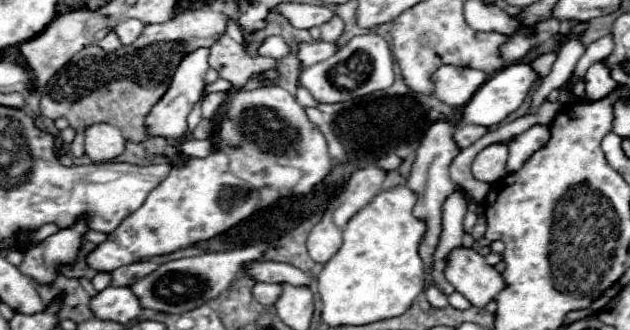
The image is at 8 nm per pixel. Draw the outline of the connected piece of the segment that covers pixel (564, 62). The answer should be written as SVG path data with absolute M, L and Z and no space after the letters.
M587 21L573 25L571 33L565 37L565 43L557 51L557 59L553 63L551 73L547 77L543 77L539 87L535 89L527 113L535 113L543 105L543 101L547 101L547 97L549 97L549 93L553 89L559 89L559 87L563 87L567 83L567 79L573 73L579 57L585 53L585 45L581 43L581 35L587 31L587 27L589 27Z

